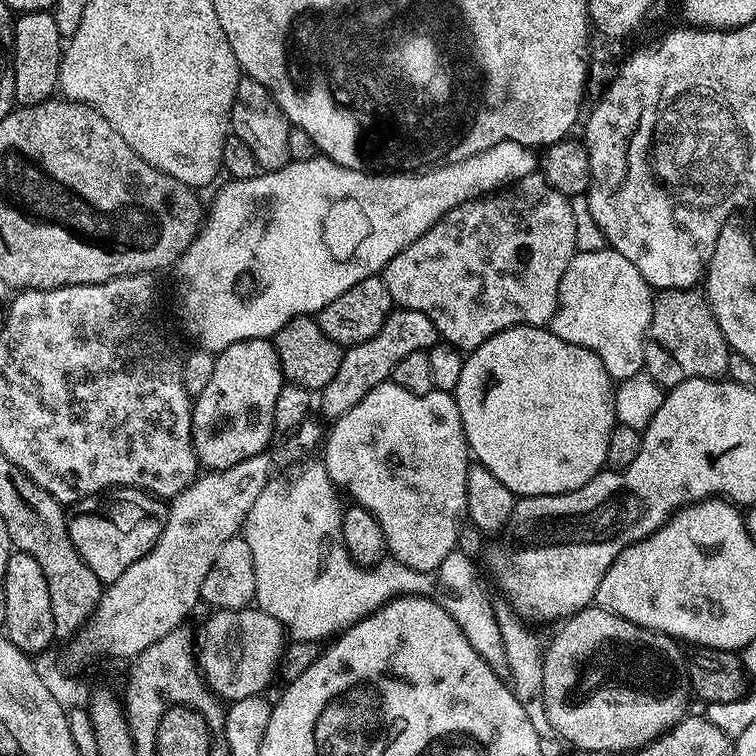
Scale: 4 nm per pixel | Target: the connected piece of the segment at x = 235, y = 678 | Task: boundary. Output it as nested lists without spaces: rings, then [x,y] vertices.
[[[255,606],[235,610],[216,610],[198,636],[198,668],[204,684],[221,701],[231,702],[247,696],[259,696],[277,675],[286,633],[278,618],[270,618]]]

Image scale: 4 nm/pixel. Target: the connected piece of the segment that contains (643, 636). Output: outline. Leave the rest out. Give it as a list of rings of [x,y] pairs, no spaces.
[[[589,606],[572,613],[563,621],[564,624],[556,632],[552,645],[547,645],[543,653],[542,668],[542,690],[544,691],[544,716],[548,719],[548,727],[552,732],[556,731],[568,744],[581,748],[584,752],[624,752],[631,754],[636,748],[644,748],[652,740],[680,723],[689,711],[690,689],[688,687],[688,669],[685,657],[680,657],[681,645],[670,636],[635,625],[634,622],[620,617],[616,613],[607,612],[606,609],[597,606]]]

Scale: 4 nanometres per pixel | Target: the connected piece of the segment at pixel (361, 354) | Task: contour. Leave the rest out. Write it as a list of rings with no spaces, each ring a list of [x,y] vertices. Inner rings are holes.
[[[397,307],[388,315],[382,330],[374,334],[374,338],[361,344],[353,344],[345,351],[338,366],[338,374],[334,374],[334,378],[330,378],[330,382],[326,382],[326,386],[319,393],[319,409],[321,406],[329,418],[346,414],[346,410],[358,406],[358,402],[362,402],[362,398],[366,398],[366,394],[370,394],[374,386],[385,383],[391,377],[394,366],[398,366],[398,362],[402,362],[406,354],[427,352],[434,345],[441,343],[441,340],[440,332],[434,326],[434,322],[426,318],[426,314]]]

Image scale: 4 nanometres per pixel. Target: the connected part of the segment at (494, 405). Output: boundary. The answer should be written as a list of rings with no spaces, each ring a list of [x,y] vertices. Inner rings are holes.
[[[519,324],[513,328],[502,330],[494,334],[482,346],[473,348],[464,357],[462,375],[458,377],[458,386],[455,390],[456,405],[464,423],[464,433],[468,439],[469,453],[474,457],[475,463],[481,464],[502,486],[512,491],[512,495],[521,496],[549,496],[552,492],[552,468],[560,468],[560,452],[596,452],[596,424],[600,424],[600,396],[604,392],[614,392],[614,381],[609,376],[606,366],[590,350],[582,346],[574,346],[562,338],[558,338],[547,327],[535,324]]]

